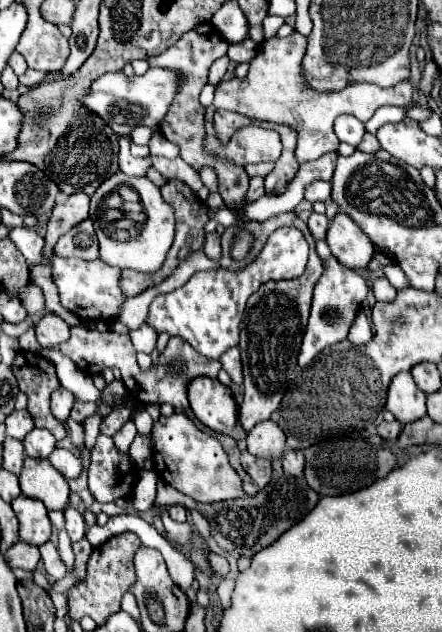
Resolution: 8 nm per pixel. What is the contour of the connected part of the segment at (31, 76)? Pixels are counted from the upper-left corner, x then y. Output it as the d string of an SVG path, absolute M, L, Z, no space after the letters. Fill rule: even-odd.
M29 69L25 75L21 75L21 77L19 77L19 81L21 81L21 85L27 85L27 87L35 87L35 85L39 85L39 83L41 83L45 77L47 77L47 73L41 73L41 71Z

